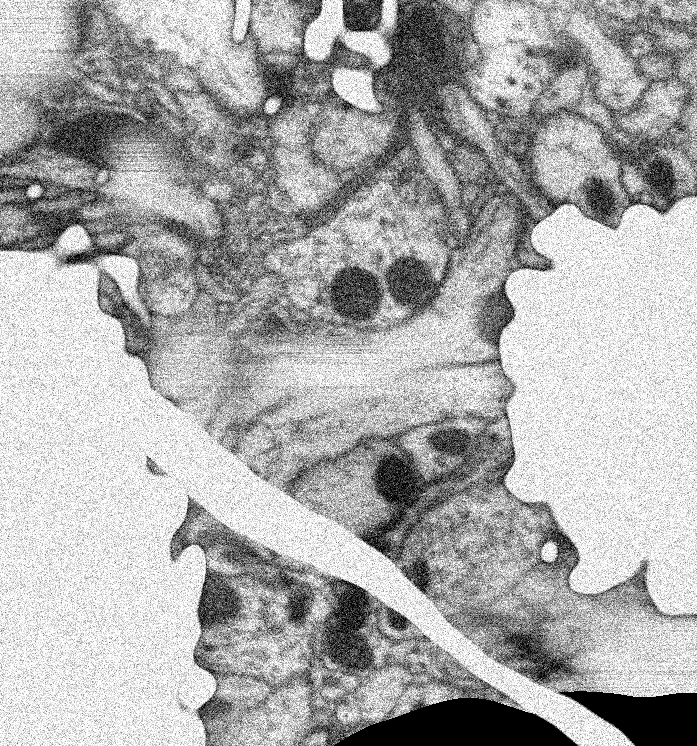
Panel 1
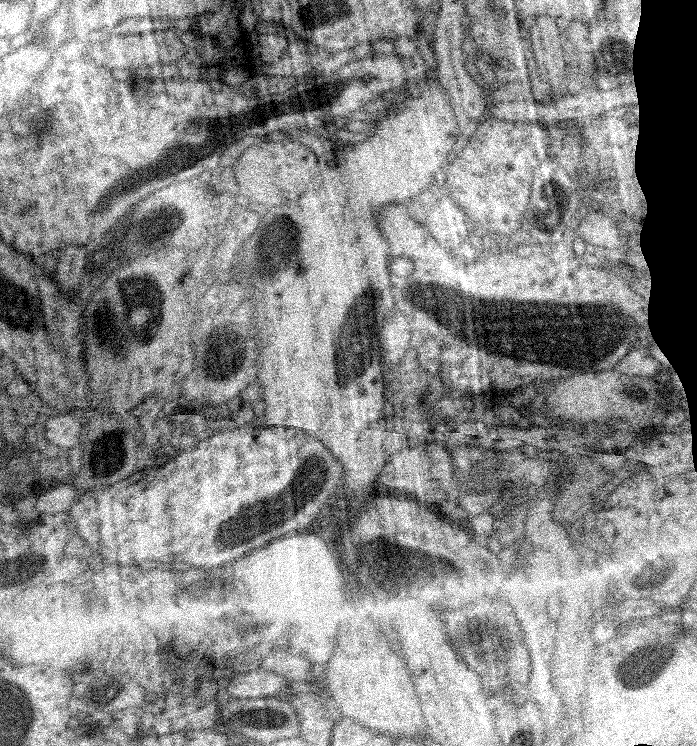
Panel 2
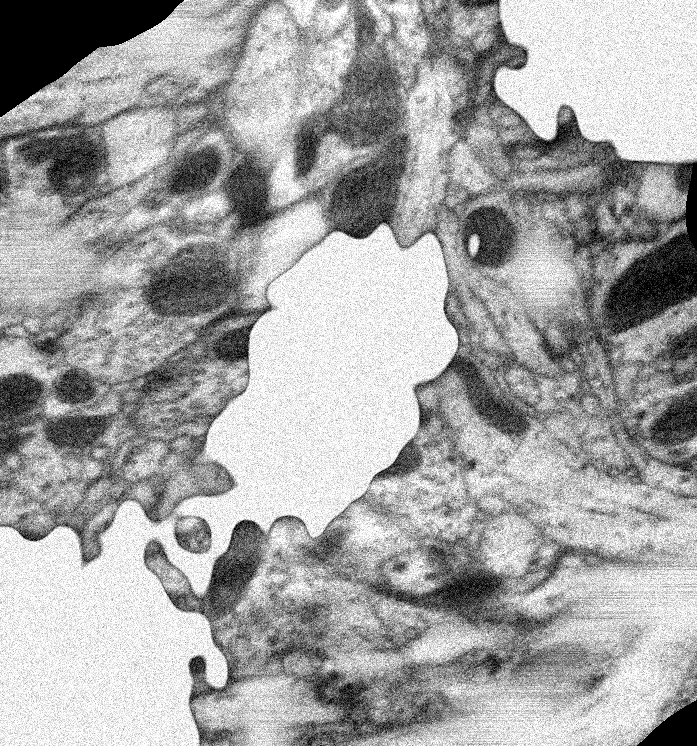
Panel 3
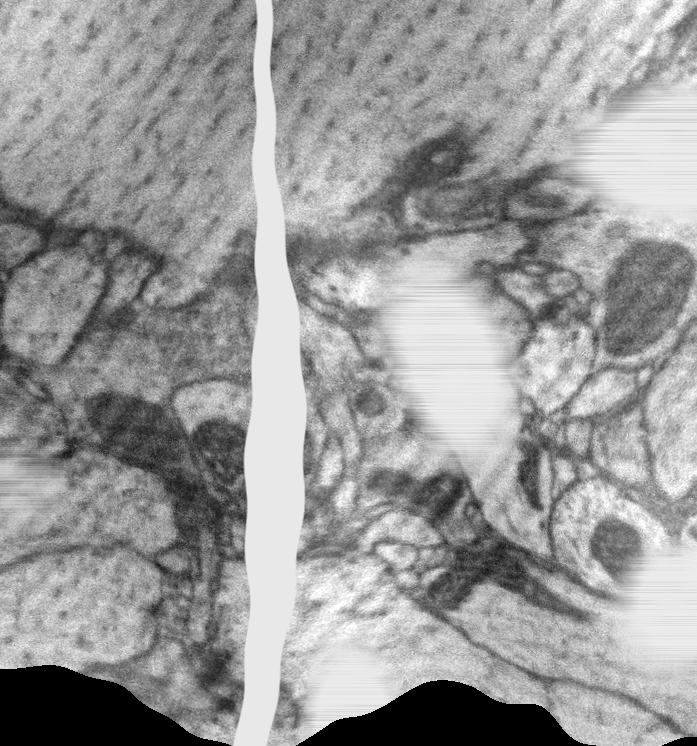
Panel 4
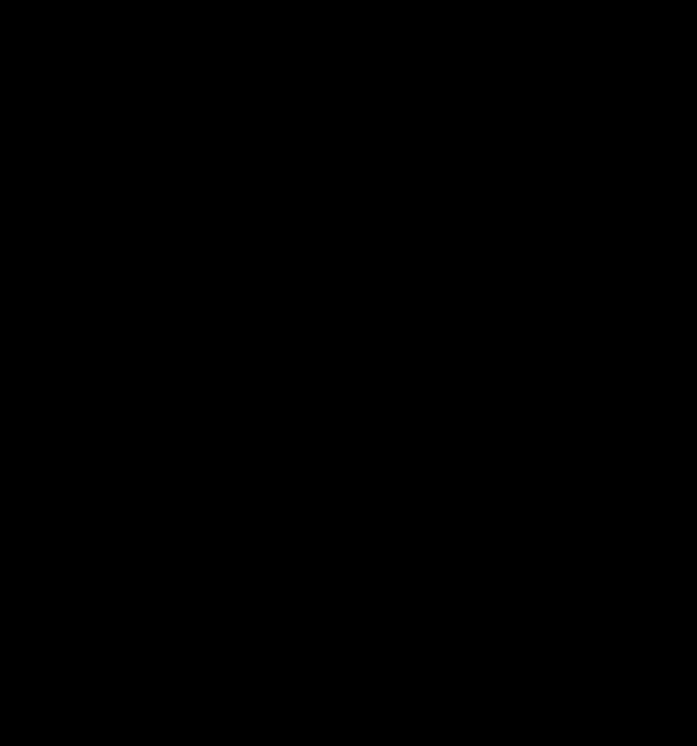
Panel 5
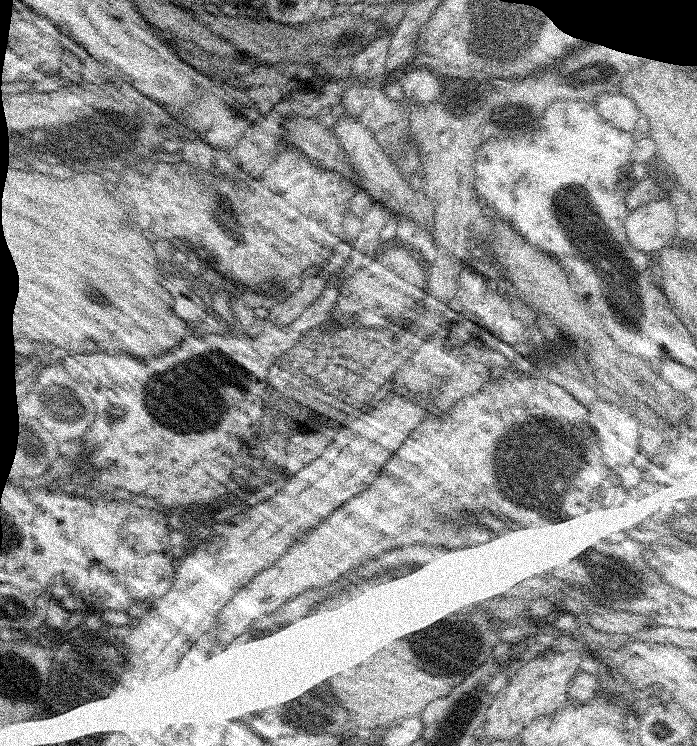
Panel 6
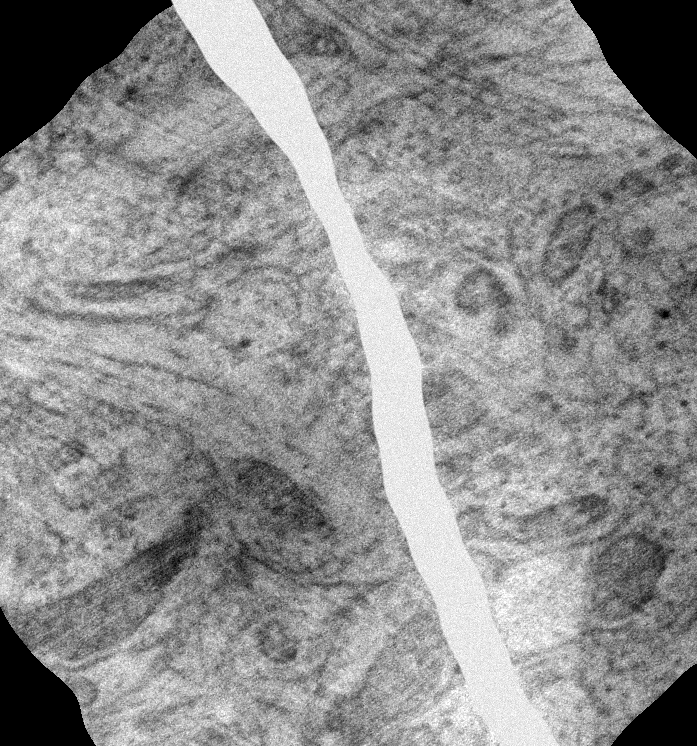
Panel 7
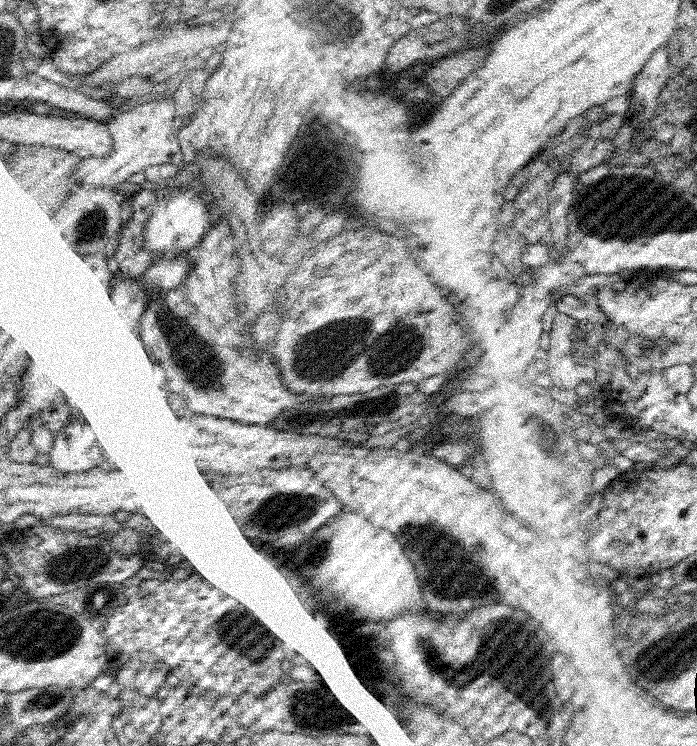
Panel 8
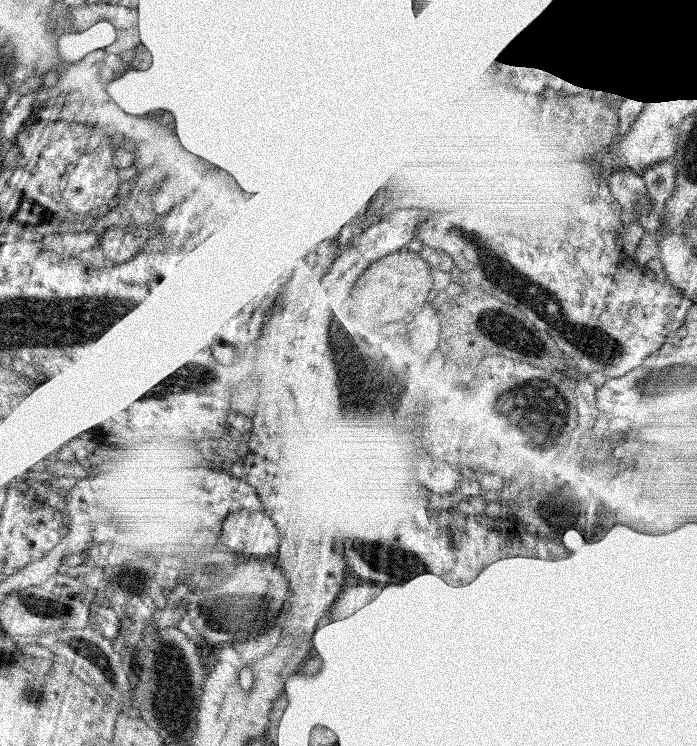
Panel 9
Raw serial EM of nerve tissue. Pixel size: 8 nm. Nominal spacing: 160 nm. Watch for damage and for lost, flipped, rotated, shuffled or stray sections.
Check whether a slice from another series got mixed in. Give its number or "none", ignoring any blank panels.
4

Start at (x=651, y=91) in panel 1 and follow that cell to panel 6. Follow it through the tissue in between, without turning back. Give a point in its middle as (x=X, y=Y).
(x=652, y=224)

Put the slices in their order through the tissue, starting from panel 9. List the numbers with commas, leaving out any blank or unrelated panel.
9, 2, 7, 3, 8, 1, 6

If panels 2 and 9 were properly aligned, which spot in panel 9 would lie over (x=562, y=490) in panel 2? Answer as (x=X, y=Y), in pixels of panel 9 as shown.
(x=91, y=515)

